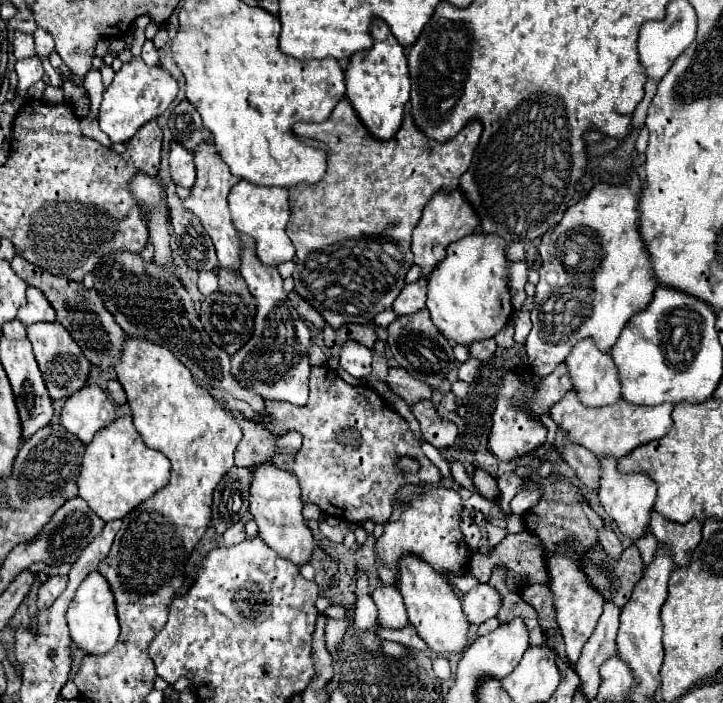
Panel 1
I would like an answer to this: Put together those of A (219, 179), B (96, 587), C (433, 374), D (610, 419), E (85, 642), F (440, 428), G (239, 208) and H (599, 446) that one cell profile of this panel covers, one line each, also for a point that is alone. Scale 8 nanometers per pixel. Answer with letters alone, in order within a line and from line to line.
A
B E
C
D H
F
G

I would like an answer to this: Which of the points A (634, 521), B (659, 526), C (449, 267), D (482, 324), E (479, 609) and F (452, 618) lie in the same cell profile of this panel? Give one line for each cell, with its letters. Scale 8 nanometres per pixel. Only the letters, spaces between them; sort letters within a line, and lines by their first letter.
A
B
C D
E
F

